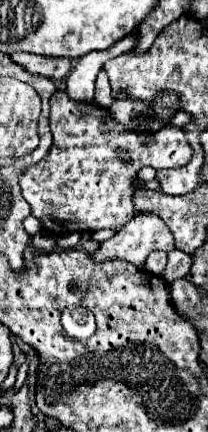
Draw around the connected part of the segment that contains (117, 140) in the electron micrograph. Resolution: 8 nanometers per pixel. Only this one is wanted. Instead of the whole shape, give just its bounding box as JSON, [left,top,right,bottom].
[19,90,191,236]

